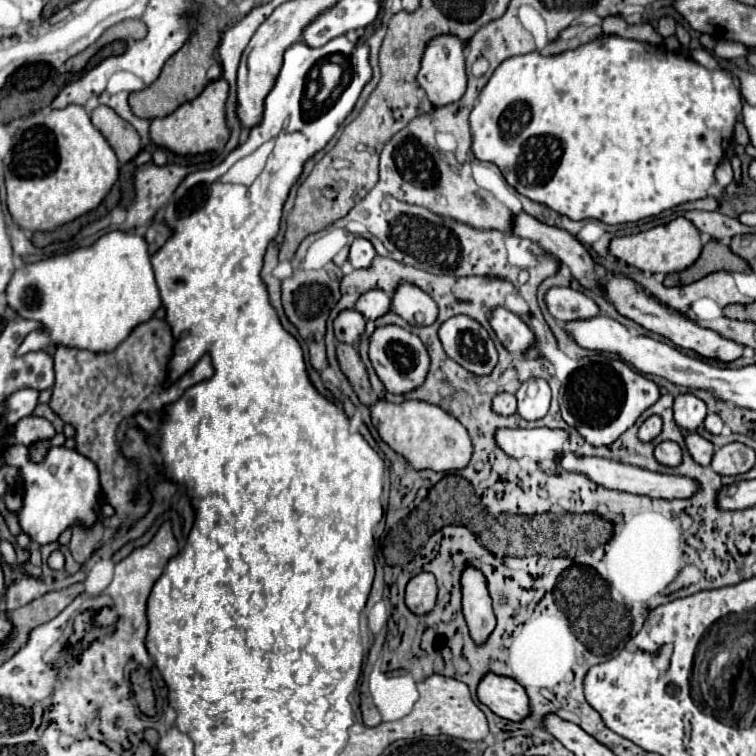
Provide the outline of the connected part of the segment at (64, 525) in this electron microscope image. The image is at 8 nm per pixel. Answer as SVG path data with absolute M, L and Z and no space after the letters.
M11 445L5 451L5 463L21 471L21 489L23 489L23 507L19 511L21 529L31 537L31 541L45 545L57 541L57 537L73 527L83 525L91 527L99 515L111 517L115 509L111 505L99 505L99 473L93 461L81 459L75 449L53 447L41 463L29 461L29 451L23 445Z

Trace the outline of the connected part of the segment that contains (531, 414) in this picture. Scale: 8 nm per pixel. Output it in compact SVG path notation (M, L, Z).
M527 379L517 391L517 413L527 419L535 421L547 415L551 403L551 389L545 379Z

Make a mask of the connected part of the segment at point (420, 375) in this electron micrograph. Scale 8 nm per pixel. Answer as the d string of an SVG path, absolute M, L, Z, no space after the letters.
M385 325L385 327L375 329L371 343L369 343L369 359L379 379L383 381L385 389L393 395L405 395L421 387L427 377L427 369L429 369L429 355L421 339L397 325Z

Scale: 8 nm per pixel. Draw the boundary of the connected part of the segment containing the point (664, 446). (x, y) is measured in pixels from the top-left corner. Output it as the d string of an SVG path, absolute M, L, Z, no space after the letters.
M663 441L663 443L659 443L655 447L655 459L659 463L663 463L663 465L675 467L683 459L683 451L681 451L681 447L675 441Z

